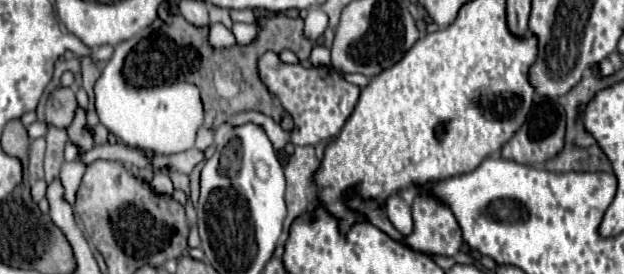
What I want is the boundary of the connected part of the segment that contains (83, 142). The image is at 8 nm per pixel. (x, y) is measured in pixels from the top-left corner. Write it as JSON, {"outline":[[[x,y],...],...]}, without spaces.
{"outline":[[[77,107],[77,115],[73,117],[73,123],[67,127],[69,139],[75,141],[81,149],[91,149],[93,147],[93,137],[85,131],[85,111],[83,107]]]}

